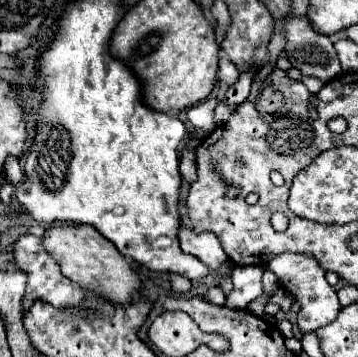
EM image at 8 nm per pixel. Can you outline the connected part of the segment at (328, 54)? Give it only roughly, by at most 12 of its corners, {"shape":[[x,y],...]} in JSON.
{"shape":[[288,19],[284,57],[326,83],[342,71],[332,41]]}

